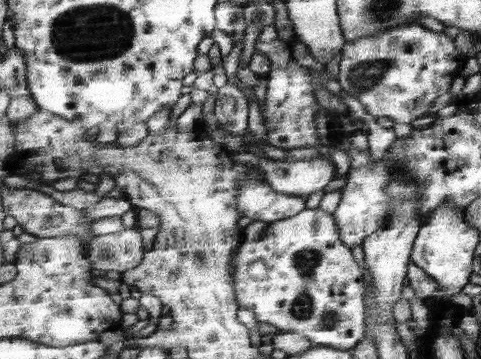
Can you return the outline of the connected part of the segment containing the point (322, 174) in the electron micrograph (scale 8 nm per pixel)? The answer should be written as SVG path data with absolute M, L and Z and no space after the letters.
M233 151L234 159L260 167L268 173L273 191L280 194L302 196L323 191L335 179L334 163L319 155L316 159L281 161L255 156L253 152Z

